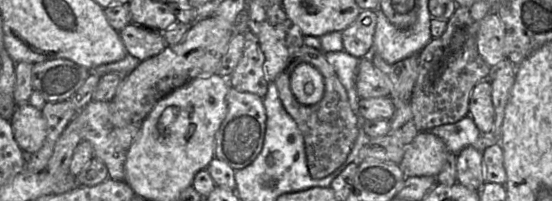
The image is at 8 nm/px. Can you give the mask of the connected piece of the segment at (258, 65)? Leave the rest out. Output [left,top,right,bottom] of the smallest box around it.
[228,31,269,98]

